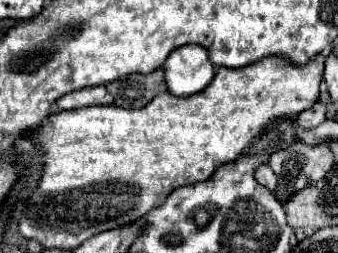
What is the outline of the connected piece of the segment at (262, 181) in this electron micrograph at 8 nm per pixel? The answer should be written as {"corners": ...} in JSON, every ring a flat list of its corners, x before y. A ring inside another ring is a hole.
{"corners":[[259,165,259,167,255,169,255,181,257,181,259,185,267,187,267,189,275,189,275,187,277,187,277,177,275,177,275,173,271,171,269,165]]}

